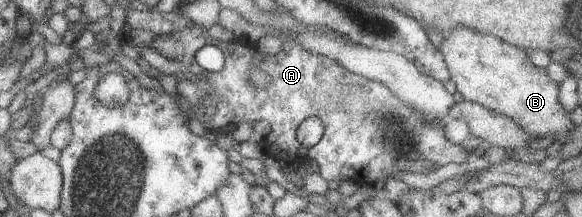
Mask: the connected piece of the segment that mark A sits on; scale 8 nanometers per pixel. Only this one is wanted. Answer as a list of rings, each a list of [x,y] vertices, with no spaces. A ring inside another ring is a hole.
[[[195,23],[174,33],[156,35],[151,42],[152,48],[165,58],[182,62],[190,76],[202,77],[210,84],[211,96],[214,98],[217,109],[214,115],[208,119],[204,118],[202,125],[205,130],[221,130],[221,128],[227,128],[229,124],[237,126],[243,121],[251,124],[257,121],[268,122],[270,131],[262,144],[264,154],[282,165],[301,166],[305,161],[313,161],[317,164],[318,175],[323,180],[349,179],[358,186],[372,184],[377,186],[382,178],[387,178],[391,172],[398,171],[394,162],[399,158],[429,160],[439,167],[449,162],[465,162],[465,157],[470,155],[466,150],[468,145],[463,146],[466,142],[455,145],[443,138],[441,130],[445,121],[424,121],[412,111],[410,106],[393,96],[384,84],[353,74],[338,62],[313,54],[291,39],[283,41],[274,55],[260,55],[249,43],[241,44],[235,39],[228,43],[222,42],[213,38],[205,26]],[[209,45],[215,45],[225,53],[226,63],[223,70],[211,72],[199,64],[197,53],[204,46]],[[251,67],[270,76],[270,83],[266,87],[254,89],[248,84],[248,70]],[[309,116],[317,116],[321,120],[324,132],[314,146],[303,148],[295,140],[295,129]]]

